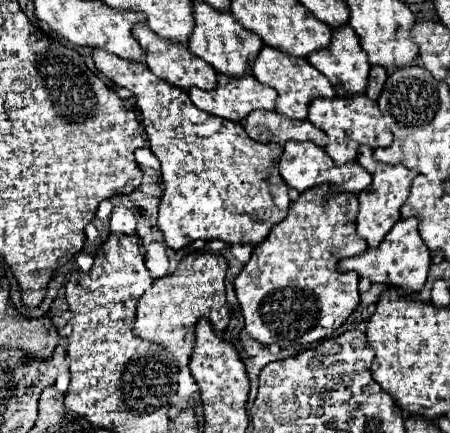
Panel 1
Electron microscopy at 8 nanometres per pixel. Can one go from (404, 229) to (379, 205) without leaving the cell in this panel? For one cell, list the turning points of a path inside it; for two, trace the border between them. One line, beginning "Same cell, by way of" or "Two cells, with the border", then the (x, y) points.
Two cells, with the border (368, 247), (377, 248), (389, 233), (389, 230), (400, 219)

